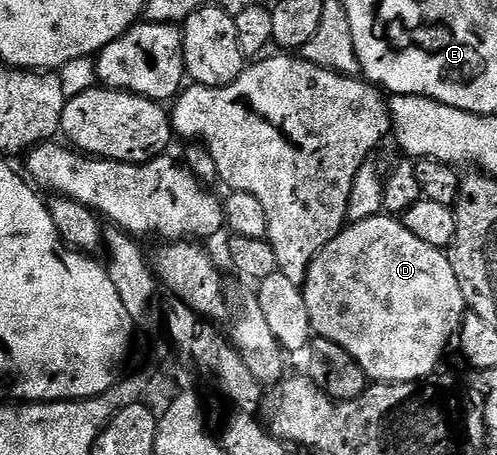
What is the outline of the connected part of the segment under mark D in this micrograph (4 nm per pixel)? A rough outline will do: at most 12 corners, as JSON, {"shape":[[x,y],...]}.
{"shape":[[380,214],[315,256],[312,333],[426,380],[465,305],[450,255]]}

